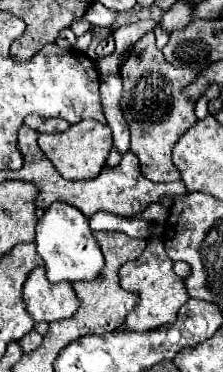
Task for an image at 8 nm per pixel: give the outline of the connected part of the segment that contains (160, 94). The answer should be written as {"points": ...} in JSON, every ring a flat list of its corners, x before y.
{"points":[[154,32,142,36,128,52,126,62,120,68,124,82,122,94,122,112,130,126,130,152,140,160,140,172,152,182,174,182,180,180,178,168,172,164,172,148,180,136,196,124,194,102,184,98,182,88,188,86,198,72,178,70,168,64,162,52,156,48]]}

